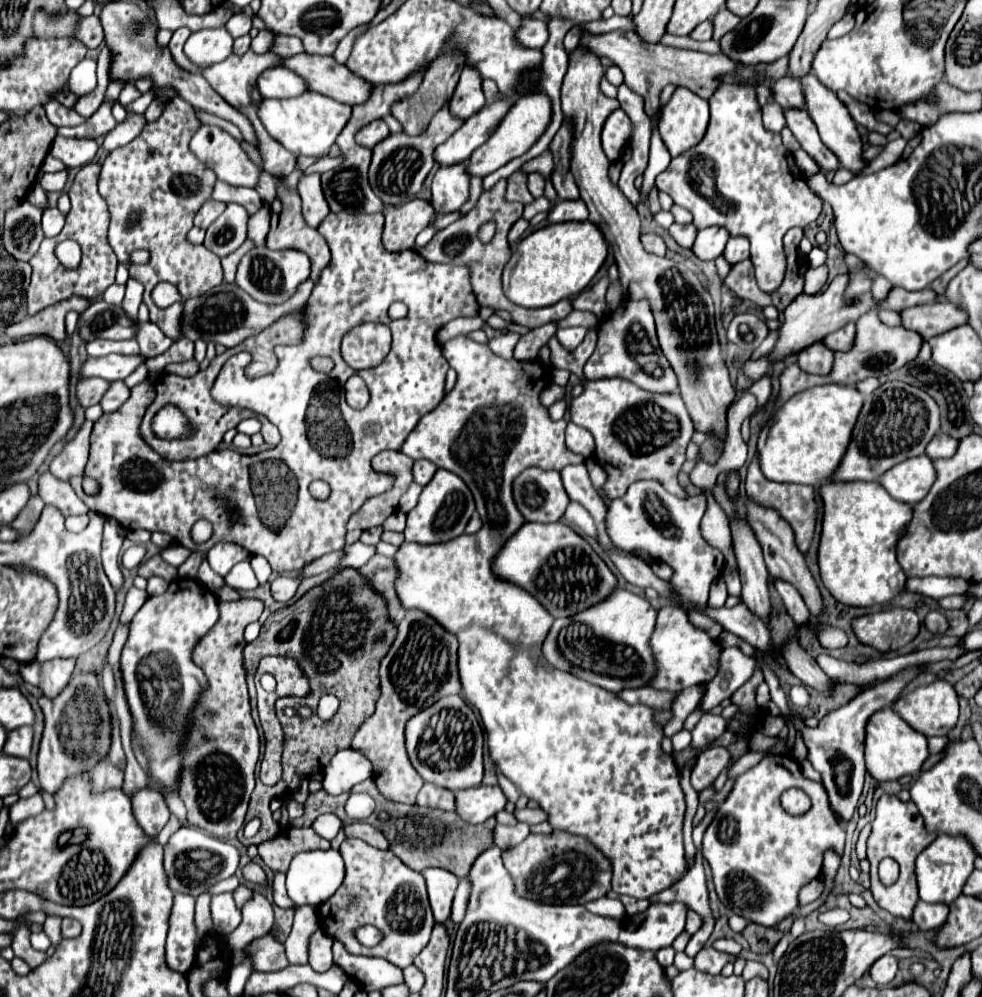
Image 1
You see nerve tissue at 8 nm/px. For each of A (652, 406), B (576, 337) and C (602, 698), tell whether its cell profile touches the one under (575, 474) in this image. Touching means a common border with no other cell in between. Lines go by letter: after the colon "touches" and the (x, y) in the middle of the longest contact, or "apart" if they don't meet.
A: touches (603, 497)
B: apart
C: touches (571, 464)

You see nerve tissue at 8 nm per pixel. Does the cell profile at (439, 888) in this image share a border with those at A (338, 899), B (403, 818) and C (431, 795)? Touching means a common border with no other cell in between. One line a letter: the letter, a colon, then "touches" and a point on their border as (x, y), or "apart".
A: touches (426, 889)
B: touches (443, 869)
C: apart

